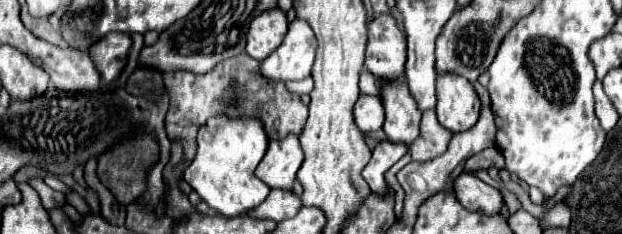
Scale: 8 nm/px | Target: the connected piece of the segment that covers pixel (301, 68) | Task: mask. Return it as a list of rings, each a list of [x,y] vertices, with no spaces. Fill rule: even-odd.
[[[295,19],[283,43],[261,63],[261,75],[271,81],[299,81],[311,75],[315,63],[315,33],[307,21]]]

